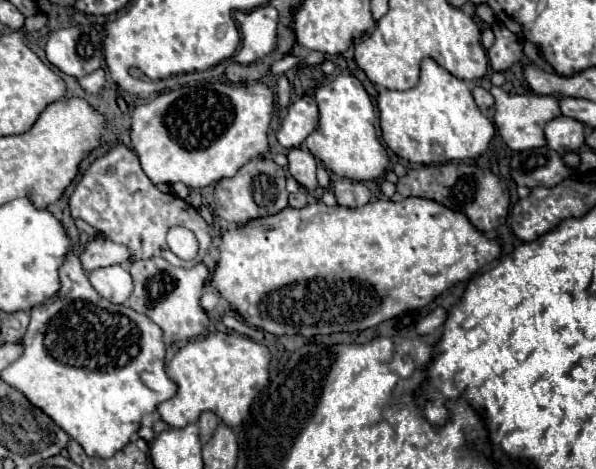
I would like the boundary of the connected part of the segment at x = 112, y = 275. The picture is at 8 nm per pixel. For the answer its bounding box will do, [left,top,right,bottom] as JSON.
[89,265,133,303]

